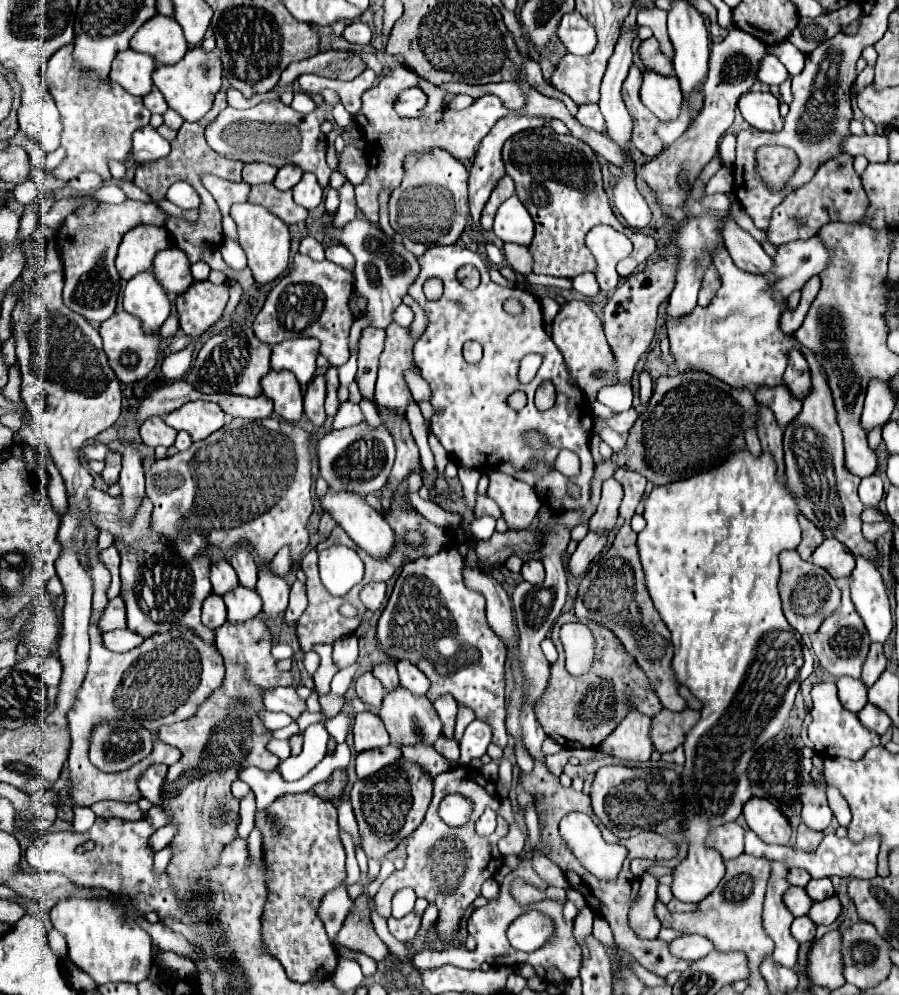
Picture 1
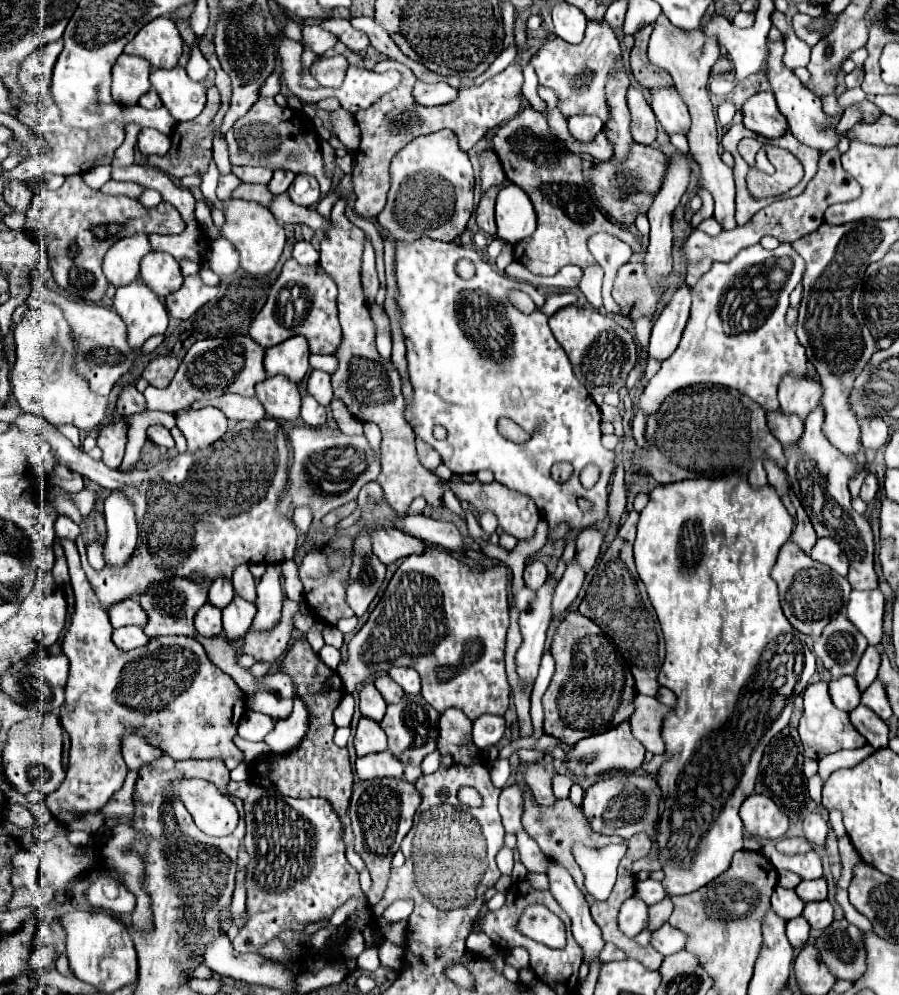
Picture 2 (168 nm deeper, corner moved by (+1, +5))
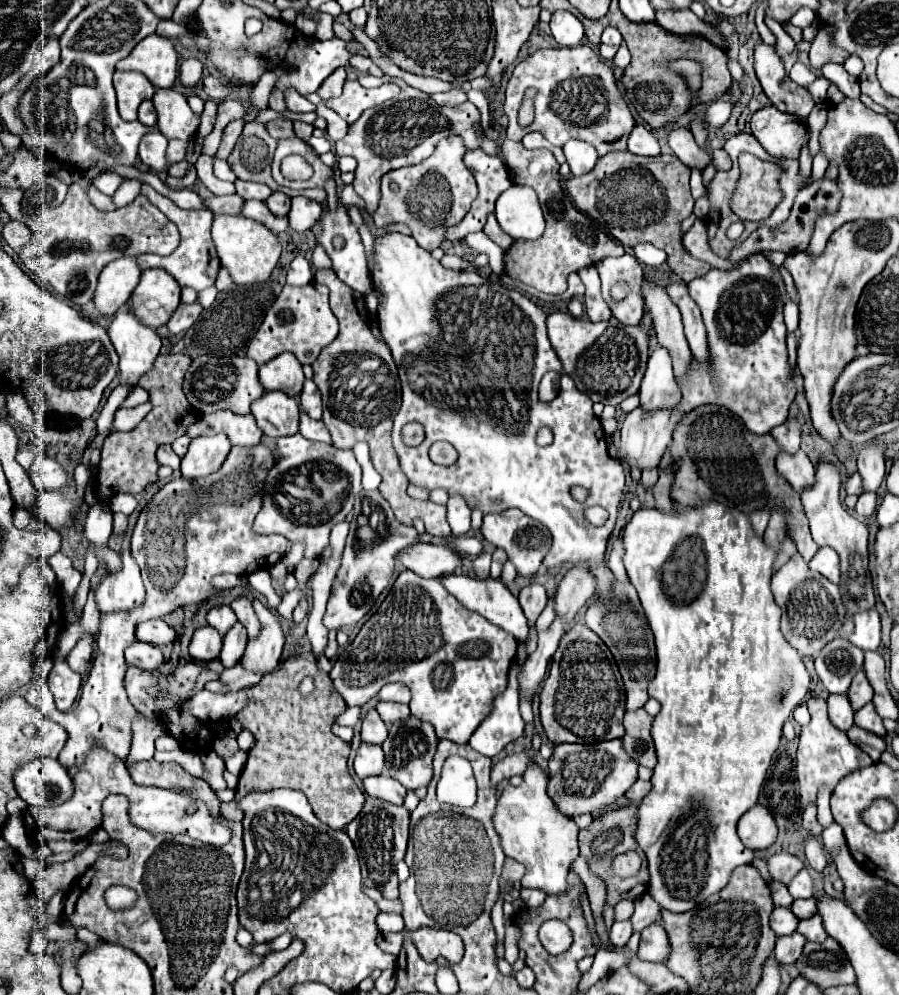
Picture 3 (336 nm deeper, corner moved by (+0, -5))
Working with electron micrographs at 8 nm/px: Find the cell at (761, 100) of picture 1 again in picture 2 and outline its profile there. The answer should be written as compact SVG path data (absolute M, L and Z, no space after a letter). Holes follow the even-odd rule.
M755 93L743 103L743 123L763 137L777 137L785 133L787 119L781 115L773 93Z

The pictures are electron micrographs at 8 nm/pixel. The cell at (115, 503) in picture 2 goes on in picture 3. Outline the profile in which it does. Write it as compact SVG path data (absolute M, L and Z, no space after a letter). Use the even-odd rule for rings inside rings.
M120 553L122 571L106 573L100 587L94 591L100 613L130 611L144 603L144 585L140 579L138 563L130 553Z

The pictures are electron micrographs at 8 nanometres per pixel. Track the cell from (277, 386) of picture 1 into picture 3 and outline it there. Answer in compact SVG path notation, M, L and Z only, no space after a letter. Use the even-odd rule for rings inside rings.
M282 391L264 393L258 401L254 401L252 415L256 419L256 425L268 437L298 433L300 407L294 397L288 397Z

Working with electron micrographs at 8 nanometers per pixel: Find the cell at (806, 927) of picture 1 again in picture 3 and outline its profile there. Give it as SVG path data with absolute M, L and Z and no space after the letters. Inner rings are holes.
M800 933L778 937L776 947L774 947L774 957L778 957L778 961L782 965L784 963L794 963L800 957L800 953L802 953L804 943L806 943L806 939Z

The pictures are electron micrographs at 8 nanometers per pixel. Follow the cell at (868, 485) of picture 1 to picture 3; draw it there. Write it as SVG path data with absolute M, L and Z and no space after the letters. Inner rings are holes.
M862 493L854 511L858 517L870 517L876 511L876 493Z

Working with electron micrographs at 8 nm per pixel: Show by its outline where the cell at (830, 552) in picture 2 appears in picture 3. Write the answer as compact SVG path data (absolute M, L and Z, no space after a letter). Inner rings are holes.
M820 547L818 553L812 557L812 561L808 563L808 567L812 571L818 571L820 575L824 575L828 581L838 583L840 581L840 565L838 565L838 553L834 553L834 549L824 549Z

